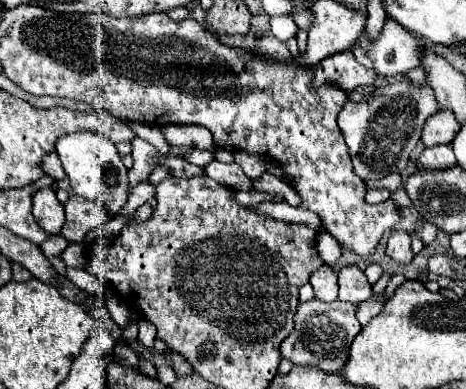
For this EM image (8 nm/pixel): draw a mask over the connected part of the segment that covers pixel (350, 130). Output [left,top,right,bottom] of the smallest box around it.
[338,82,438,180]

